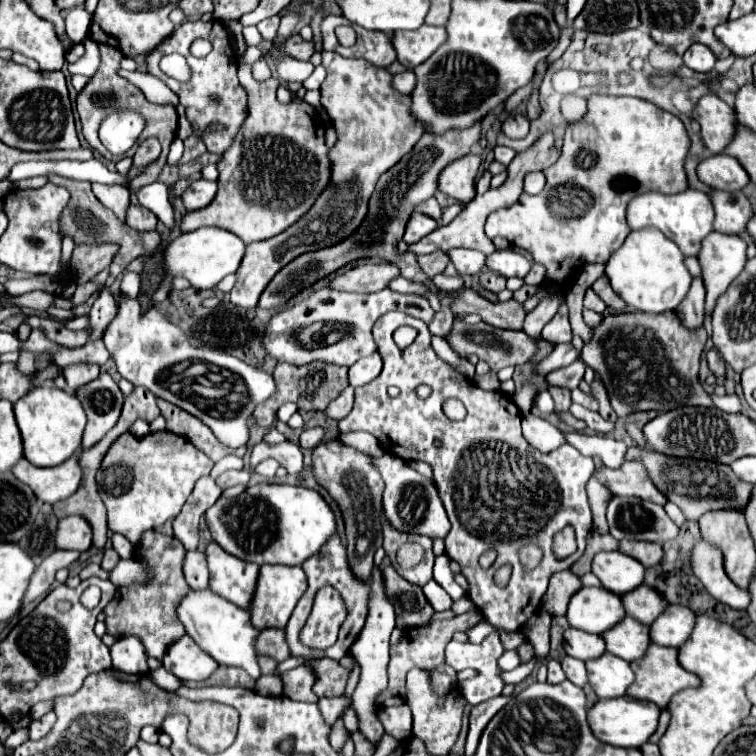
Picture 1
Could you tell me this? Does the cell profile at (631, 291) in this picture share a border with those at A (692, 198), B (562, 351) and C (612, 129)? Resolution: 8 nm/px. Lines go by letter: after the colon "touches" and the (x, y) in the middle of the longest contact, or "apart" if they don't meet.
A: touches (664, 235)
B: apart
C: touches (617, 247)

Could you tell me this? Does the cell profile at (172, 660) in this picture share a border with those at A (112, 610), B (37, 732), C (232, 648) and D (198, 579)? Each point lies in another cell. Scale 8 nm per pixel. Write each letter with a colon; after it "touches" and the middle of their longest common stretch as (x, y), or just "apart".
A: touches (170, 644)
B: apart
C: touches (200, 648)
D: apart

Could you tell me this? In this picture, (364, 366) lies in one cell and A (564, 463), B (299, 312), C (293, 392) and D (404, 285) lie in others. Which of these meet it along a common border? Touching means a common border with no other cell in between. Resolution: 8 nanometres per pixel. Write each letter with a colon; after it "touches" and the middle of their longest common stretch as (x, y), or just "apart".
A: touches (377, 375)
B: touches (361, 357)
C: touches (347, 375)
D: apart

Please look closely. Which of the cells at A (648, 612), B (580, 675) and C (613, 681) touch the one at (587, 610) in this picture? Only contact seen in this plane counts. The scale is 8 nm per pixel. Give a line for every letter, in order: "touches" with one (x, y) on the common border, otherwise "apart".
A: touches (623, 606)
B: apart
C: apart

